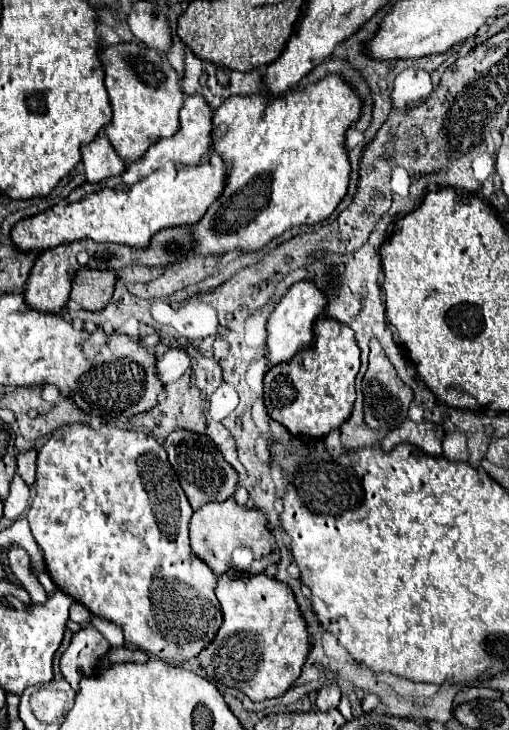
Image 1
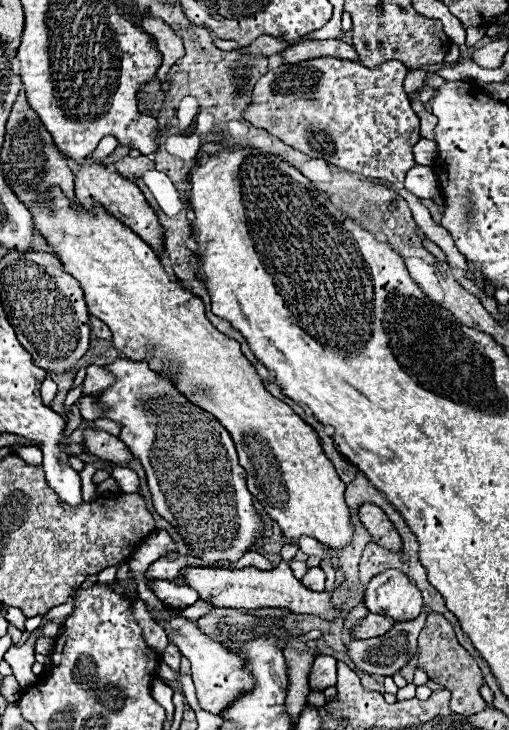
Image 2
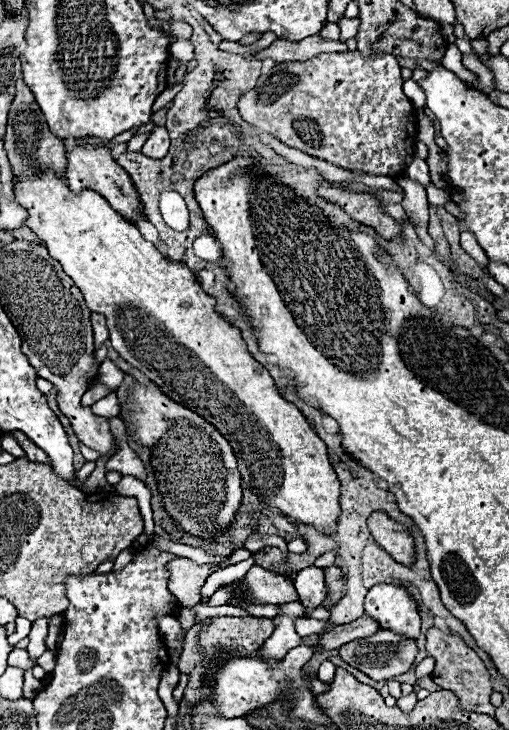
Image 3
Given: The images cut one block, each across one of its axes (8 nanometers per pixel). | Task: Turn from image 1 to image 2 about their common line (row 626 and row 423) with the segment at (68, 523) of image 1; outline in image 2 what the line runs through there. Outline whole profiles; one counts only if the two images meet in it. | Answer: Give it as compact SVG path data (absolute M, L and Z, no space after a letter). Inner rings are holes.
M118 358L106 368L114 374L114 384L102 396L98 396L98 400L108 406L106 418L122 424L120 440L142 462L156 512L178 530L178 534L190 546L194 558L200 558L206 564L242 558L262 534L262 520L254 512L252 494L246 488L246 472L238 464L236 448L228 432L212 414L186 400L170 380L156 376L148 364Z

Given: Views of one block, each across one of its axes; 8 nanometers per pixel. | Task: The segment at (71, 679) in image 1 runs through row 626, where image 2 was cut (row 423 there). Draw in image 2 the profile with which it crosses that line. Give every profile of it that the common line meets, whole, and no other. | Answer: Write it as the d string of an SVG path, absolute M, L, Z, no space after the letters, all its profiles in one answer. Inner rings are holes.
M86 422L84 444L86 444L86 450L90 454L94 454L94 456L98 456L102 460L110 460L110 462L114 462L118 466L126 466L132 460L132 454L126 448L126 444L118 436L96 430L94 422Z

